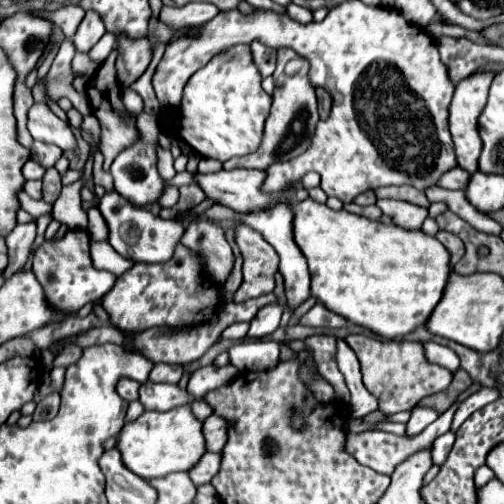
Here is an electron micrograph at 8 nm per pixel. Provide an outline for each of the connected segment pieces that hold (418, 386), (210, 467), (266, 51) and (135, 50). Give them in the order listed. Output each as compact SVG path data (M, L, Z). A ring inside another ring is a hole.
M348 335L344 341L350 345L350 349L356 353L360 361L366 389L378 399L380 411L386 415L414 409L420 399L444 391L452 381L452 373L448 373L440 365L432 365L426 361L422 343L406 339L386 341L386 339L372 339L366 335Z
M204 453L200 461L188 471L188 475L196 485L204 485L204 483L210 483L210 479L216 475L216 471L220 469L218 465L220 465L218 453Z
M252 43L250 51L252 51L252 61L258 67L260 75L262 77L272 75L276 69L276 51L272 51L270 47L264 47L262 43Z
M136 39L136 43L124 43L124 51L120 51L120 59L116 61L118 79L122 87L130 87L134 81L142 77L152 61L152 49L148 39Z

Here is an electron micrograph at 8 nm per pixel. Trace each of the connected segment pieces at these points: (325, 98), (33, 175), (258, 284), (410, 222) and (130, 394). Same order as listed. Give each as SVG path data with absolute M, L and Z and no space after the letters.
M316 89L316 95L318 95L318 105L320 105L320 119L326 119L330 115L332 99L324 89Z
M26 161L26 165L24 165L24 177L26 179L42 179L42 175L46 173L46 169L40 165L40 163L36 163L36 161Z
M236 227L236 243L244 257L244 281L234 293L234 303L266 295L274 291L274 275L278 271L278 255L274 247L252 227Z
M380 199L376 201L376 205L382 209L384 215L392 217L392 221L408 231L420 229L424 219L428 217L428 211L424 207L412 205L408 201L396 201L396 199Z
M120 379L116 389L126 401L136 401L139 398L140 383L132 379Z

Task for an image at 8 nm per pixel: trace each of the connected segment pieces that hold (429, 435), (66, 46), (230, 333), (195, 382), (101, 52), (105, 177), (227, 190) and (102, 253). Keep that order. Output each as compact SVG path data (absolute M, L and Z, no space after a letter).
M458 403L450 405L432 425L428 425L424 429L424 433L416 435L416 437L398 437L398 435L392 435L392 433L384 433L384 431L368 431L368 433L360 433L360 435L348 435L346 437L346 451L360 463L360 465L366 465L374 471L380 471L380 473L386 473L390 475L398 463L402 463L406 459L406 455L412 455L424 447L430 447L432 441L438 437L438 435L444 435L450 431L452 427L452 419L454 419L454 413L458 409Z
M64 39L62 45L60 45L60 51L50 67L50 73L44 81L38 81L34 85L34 99L40 101L40 103L46 103L46 95L50 95L54 101L58 101L58 97L68 97L70 101L72 99L80 99L80 111L84 113L90 113L90 105L88 105L88 99L86 95L82 97L78 91L74 91L72 87L72 81L74 81L74 71L70 69L70 61L74 57L76 49L74 49L74 43L70 39Z
M234 323L234 325L226 327L224 339L242 339L242 337L246 337L246 331L248 331L248 325L238 325L238 323Z
M234 365L200 367L190 375L188 391L192 391L192 395L196 395L196 399L204 399L204 395L208 391L212 391L216 387L222 387L224 383L230 383L236 375L238 375L238 369Z
M108 33L96 43L96 61L98 63L108 57L108 51L112 51L112 43L114 43L114 39Z
M96 149L94 151L94 185L102 185L108 193L114 183L112 183L112 175L102 169L102 163L104 163L104 157L100 155L100 149Z
M218 171L218 173L196 173L194 175L196 185L204 191L206 199L212 199L216 205L228 207L236 213L248 213L248 211L260 211L264 205L268 205L272 199L278 199L282 195L294 197L294 189L264 195L260 191L260 183L264 181L264 171Z
M92 241L90 257L92 257L92 265L96 269L110 271L114 275L122 275L124 271L128 271L134 265L130 259L124 259L122 255L118 255L108 241Z

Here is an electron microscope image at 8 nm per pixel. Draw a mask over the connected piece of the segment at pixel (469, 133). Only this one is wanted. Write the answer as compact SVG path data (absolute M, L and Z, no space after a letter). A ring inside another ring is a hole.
M472 75L468 79L462 79L456 87L456 93L454 93L454 99L450 105L450 135L454 141L454 149L456 149L456 161L468 173L478 171L478 157L480 157L478 115L482 113L482 109L486 105L486 97L488 97L488 89L490 89L492 79L494 79L492 75L486 75L486 77Z

